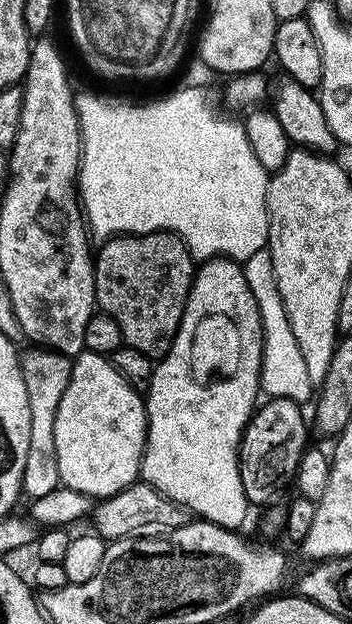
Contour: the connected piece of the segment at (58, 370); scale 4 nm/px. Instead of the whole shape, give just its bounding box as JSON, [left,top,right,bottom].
[20,346,72,500]

